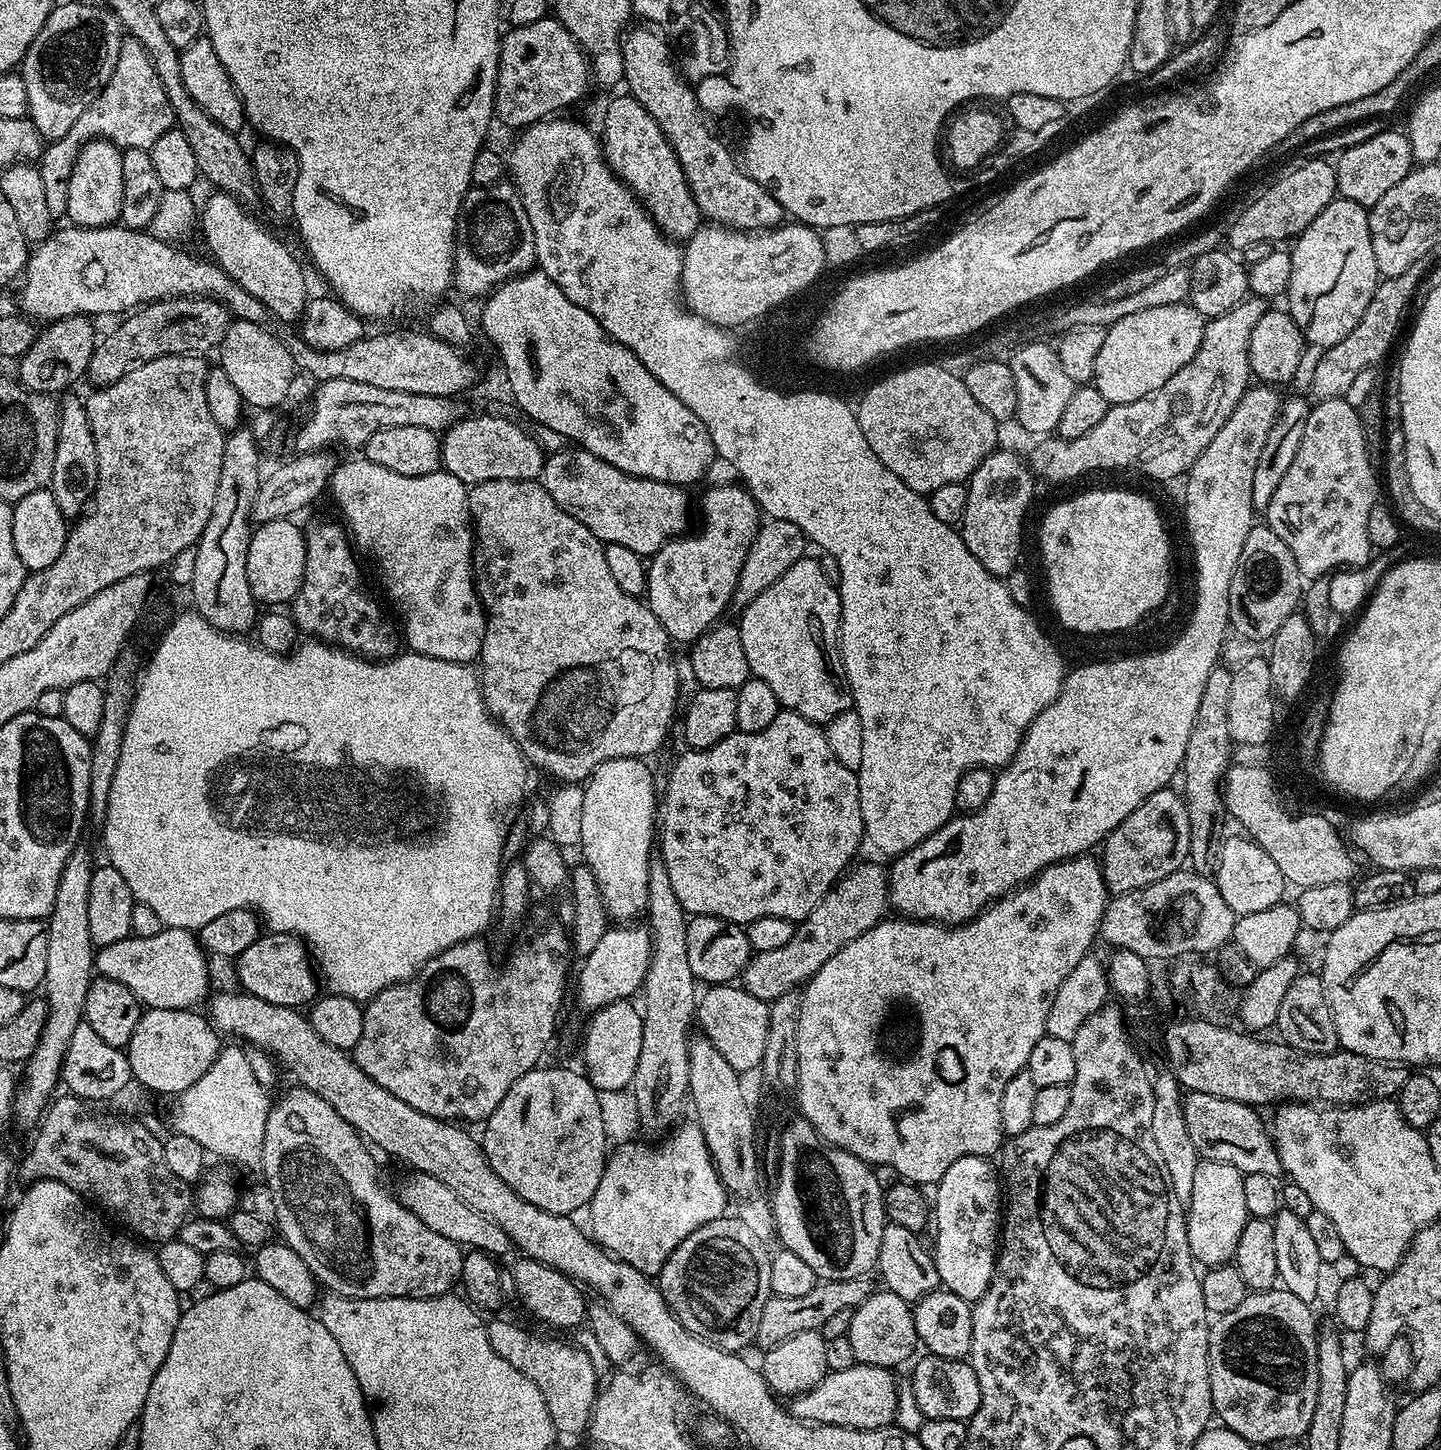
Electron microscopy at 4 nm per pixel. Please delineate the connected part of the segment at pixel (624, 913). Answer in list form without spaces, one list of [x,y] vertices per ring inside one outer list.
[[[627,756],[626,758],[614,758],[610,762],[602,762],[602,766],[598,766],[592,771],[592,775],[588,777],[583,785],[582,791],[584,797],[580,805],[582,806],[582,838],[578,845],[578,851],[581,852],[583,863],[590,866],[590,870],[594,870],[594,878],[598,882],[598,890],[602,894],[602,902],[604,909],[608,911],[609,917],[616,922],[632,922],[637,919],[636,915],[647,913],[648,911],[648,871],[654,859],[654,837],[658,832],[658,788],[652,785],[652,772],[647,768],[643,759],[635,756]]]

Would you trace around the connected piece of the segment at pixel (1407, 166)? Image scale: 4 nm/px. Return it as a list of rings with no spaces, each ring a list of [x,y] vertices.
[[[1403,131],[1400,132],[1376,132],[1357,144],[1352,144],[1337,160],[1334,160],[1336,170],[1336,190],[1343,199],[1350,202],[1358,202],[1364,208],[1370,209],[1386,194],[1406,178],[1406,174],[1412,171],[1414,161],[1410,142]]]

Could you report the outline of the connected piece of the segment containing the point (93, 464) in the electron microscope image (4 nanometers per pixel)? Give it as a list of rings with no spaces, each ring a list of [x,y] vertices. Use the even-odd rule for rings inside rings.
[[[65,395],[58,404],[58,446],[54,446],[54,474],[50,485],[58,510],[66,518],[79,517],[85,511],[98,482],[98,450],[94,446],[90,418],[84,409],[84,400],[72,395]]]

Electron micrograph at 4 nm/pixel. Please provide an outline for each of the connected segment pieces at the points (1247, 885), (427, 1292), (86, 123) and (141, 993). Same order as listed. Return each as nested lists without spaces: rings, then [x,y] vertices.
[[[1247,835],[1232,836],[1221,843],[1218,855],[1214,860],[1214,879],[1218,890],[1222,890],[1222,899],[1226,906],[1234,910],[1237,916],[1258,914],[1258,910],[1270,910],[1270,906],[1281,903],[1285,899],[1286,881],[1282,870],[1274,863],[1274,858],[1262,850],[1256,841]]]
[[[292,1086],[292,1089],[271,1105],[269,1116],[266,1118],[265,1140],[262,1142],[261,1160],[262,1171],[264,1170],[264,1180],[268,1183],[268,1192],[272,1195],[272,1208],[276,1211],[275,1227],[282,1235],[283,1243],[286,1243],[294,1249],[298,1254],[298,1258],[302,1258],[302,1262],[306,1262],[306,1266],[310,1266],[310,1270],[316,1275],[317,1281],[321,1285],[328,1287],[329,1293],[337,1296],[349,1296],[355,1300],[362,1298],[386,1298],[387,1296],[417,1296],[418,1298],[426,1298],[427,1296],[437,1295],[436,1276],[440,1276],[444,1272],[444,1268],[436,1260],[453,1260],[459,1261],[462,1256],[462,1249],[459,1244],[450,1242],[450,1238],[442,1238],[442,1234],[434,1234],[434,1230],[430,1230],[430,1226],[426,1226],[426,1222],[422,1222],[422,1218],[418,1218],[410,1210],[406,1210],[406,1206],[402,1206],[402,1202],[380,1181],[380,1172],[376,1169],[376,1160],[372,1157],[373,1149],[369,1147],[363,1136],[354,1130],[354,1126],[350,1126],[350,1122],[346,1122],[346,1118],[342,1118],[342,1114],[338,1114],[338,1110],[334,1110],[334,1106],[330,1106],[330,1102],[326,1102],[326,1098],[318,1098],[318,1094],[314,1094],[310,1090],[299,1086]]]
[[[125,35],[122,46],[118,50],[118,62],[114,65],[114,74],[110,74],[110,82],[106,82],[106,86],[97,94],[94,102],[90,102],[90,106],[86,106],[86,110],[82,110],[82,115],[74,121],[74,126],[70,126],[70,130],[66,134],[62,134],[62,138],[51,141],[45,147],[44,153],[38,161],[42,182],[46,188],[46,206],[52,211],[53,217],[60,218],[67,213],[70,174],[74,170],[74,162],[78,158],[78,154],[88,141],[103,138],[121,150],[125,148],[150,150],[154,146],[154,142],[158,142],[158,138],[162,138],[162,134],[173,127],[173,124],[172,107],[166,98],[166,90],[162,90],[162,81],[158,78],[156,63],[150,58],[150,54],[142,46],[142,42],[133,36]]]
[[[165,928],[149,938],[131,935],[99,949],[94,956],[95,971],[121,982],[147,1009],[195,1007],[205,995],[205,998],[209,995],[207,962],[197,935],[186,928]]]

